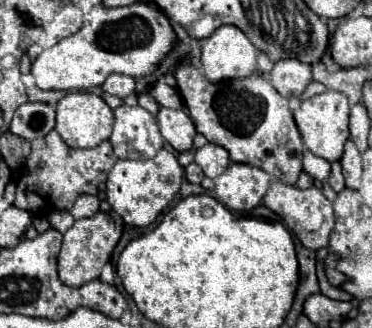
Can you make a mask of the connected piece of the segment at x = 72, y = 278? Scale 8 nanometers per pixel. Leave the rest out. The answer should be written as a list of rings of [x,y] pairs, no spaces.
[[[95,213],[87,219],[77,219],[73,227],[63,235],[63,245],[59,253],[59,279],[69,287],[81,287],[93,279],[99,279],[101,267],[109,261],[123,231],[123,221],[117,213]]]

